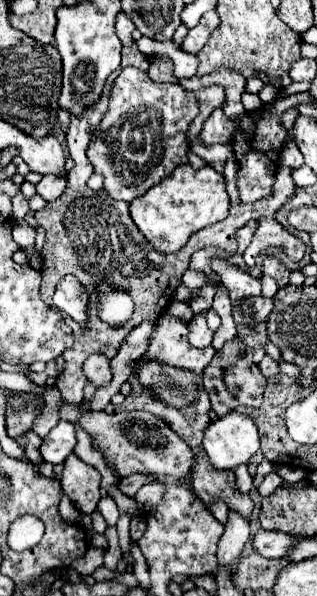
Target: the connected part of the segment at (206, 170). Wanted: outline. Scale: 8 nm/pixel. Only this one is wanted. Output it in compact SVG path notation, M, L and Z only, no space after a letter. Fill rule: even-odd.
M188 163L178 165L168 177L164 177L158 185L154 185L144 197L138 197L130 203L130 217L136 227L144 233L144 237L154 245L160 253L174 253L182 249L188 237L212 223L222 221L228 215L230 199L226 193L224 177L212 167L202 167L194 171Z

